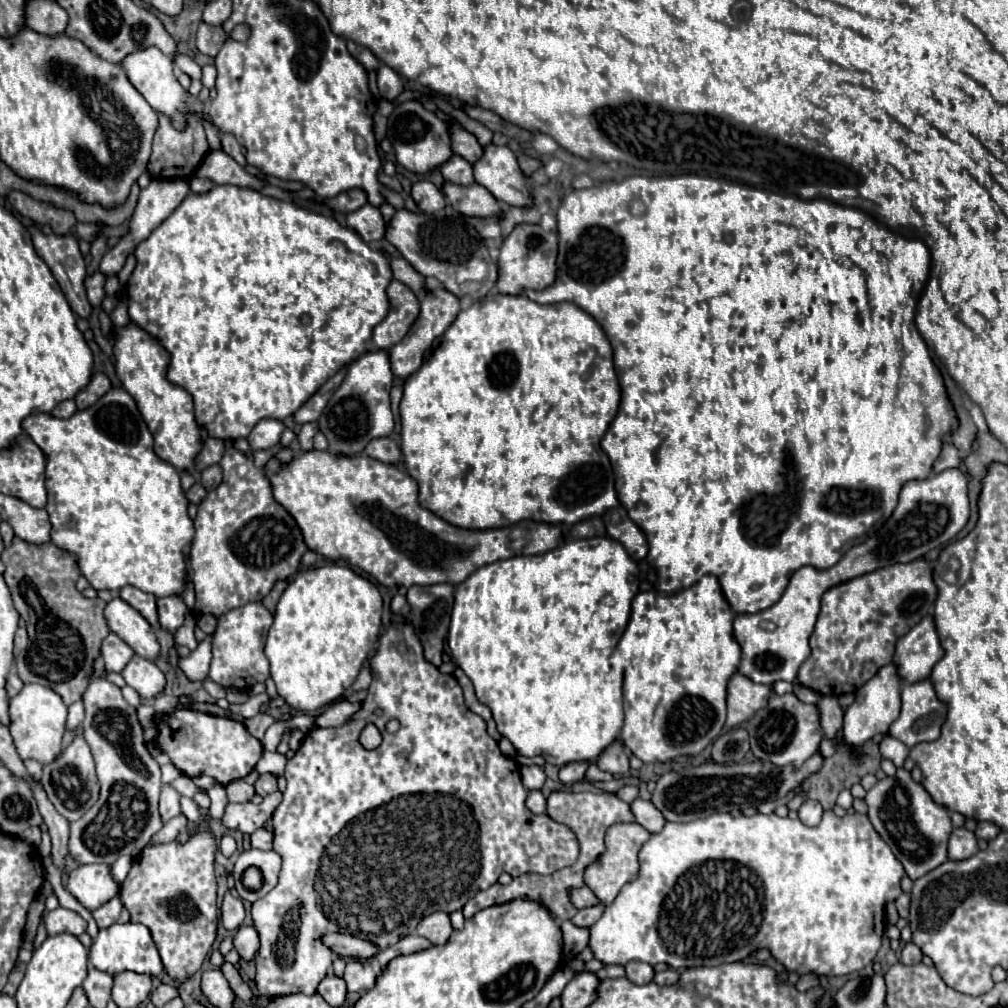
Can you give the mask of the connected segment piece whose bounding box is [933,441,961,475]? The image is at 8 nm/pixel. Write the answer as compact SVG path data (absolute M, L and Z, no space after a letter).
M945 441L945 443L943 443L943 449L941 449L941 455L939 455L937 461L933 463L933 473L937 475L939 471L945 471L945 469L949 469L949 467L959 467L959 465L961 465L961 455L959 455L959 451L955 449L953 443Z

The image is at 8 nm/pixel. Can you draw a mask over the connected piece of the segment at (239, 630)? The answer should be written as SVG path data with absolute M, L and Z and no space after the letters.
M247 603L221 615L217 619L217 629L213 633L213 659L209 677L225 689L235 687L241 691L247 691L255 683L265 681L269 677L269 661L263 649L271 623L273 615L261 603Z

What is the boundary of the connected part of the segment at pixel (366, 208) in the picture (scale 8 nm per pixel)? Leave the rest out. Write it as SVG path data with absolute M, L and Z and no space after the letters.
M363 205L353 213L345 215L345 223L349 229L353 229L355 233L361 235L361 239L365 243L377 243L383 239L383 227L385 227L385 219L379 213L377 207L373 205Z

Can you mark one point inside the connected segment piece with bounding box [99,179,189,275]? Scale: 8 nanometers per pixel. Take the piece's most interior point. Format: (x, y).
(157, 201)

